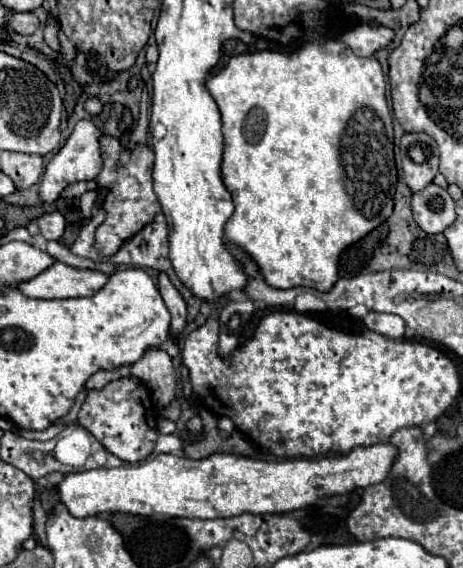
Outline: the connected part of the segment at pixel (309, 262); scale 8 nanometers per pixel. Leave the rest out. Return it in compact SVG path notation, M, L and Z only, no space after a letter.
M323 39L311 41L295 49L291 55L277 53L277 51L247 51L235 55L227 61L227 65L215 73L205 83L207 91L213 95L215 103L219 105L221 119L223 119L223 137L225 137L225 151L223 151L223 183L229 189L235 213L225 223L225 235L229 241L245 249L255 263L259 265L265 281L277 289L289 287L311 287L317 291L329 291L331 285L337 281L337 257L343 249L351 243L363 239L371 233L377 225L381 225L393 211L393 195L397 183L397 169L393 157L393 123L391 113L385 101L385 79L377 57L357 57L347 43L341 39Z

